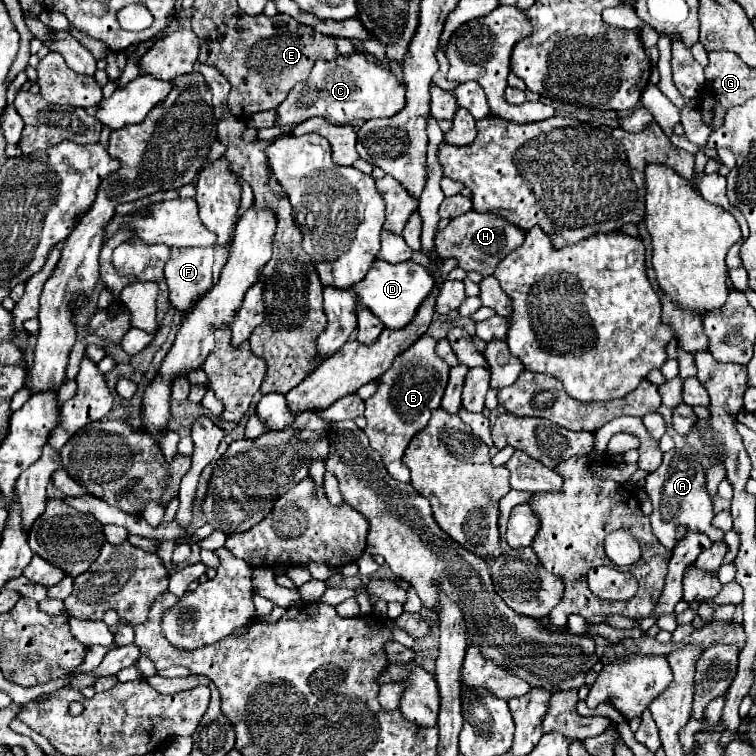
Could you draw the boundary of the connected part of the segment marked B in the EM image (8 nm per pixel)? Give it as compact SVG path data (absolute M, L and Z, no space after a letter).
M423 334L393 360L391 370L377 378L377 392L365 400L367 426L363 432L369 438L371 448L381 454L389 474L401 482L409 482L409 468L401 462L401 456L413 436L427 426L431 412L441 406L441 398L449 380L451 368L437 356L435 346L437 340L429 334Z

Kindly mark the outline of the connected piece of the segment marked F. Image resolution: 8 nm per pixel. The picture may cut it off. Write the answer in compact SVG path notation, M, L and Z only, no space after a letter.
M171 248L165 264L169 300L181 312L213 286L213 248Z

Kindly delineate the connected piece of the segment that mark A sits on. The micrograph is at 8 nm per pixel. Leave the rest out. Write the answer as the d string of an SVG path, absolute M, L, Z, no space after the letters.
M673 448L665 454L663 464L651 472L645 480L645 490L651 498L653 504L653 514L651 514L651 528L653 534L657 534L657 540L673 552L677 544L677 526L685 524L689 530L699 530L705 532L713 540L723 540L723 532L719 528L711 526L713 520L713 502L707 492L707 480L705 480L705 470L695 454L689 454L681 448Z

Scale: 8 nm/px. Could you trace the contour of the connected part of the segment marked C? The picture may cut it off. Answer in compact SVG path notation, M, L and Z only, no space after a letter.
M353 52L353 54L339 54L335 60L317 60L311 76L297 84L289 96L285 98L285 102L277 108L277 124L285 126L285 124L301 124L309 118L321 116L333 124L349 124L353 120L373 120L373 118L391 118L393 114L401 112L405 108L405 86L397 80L397 76L379 64L373 64L367 60L367 56L363 52Z

